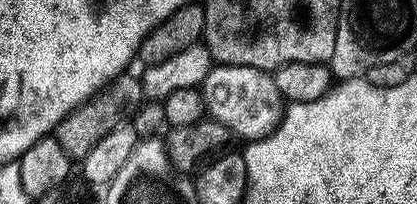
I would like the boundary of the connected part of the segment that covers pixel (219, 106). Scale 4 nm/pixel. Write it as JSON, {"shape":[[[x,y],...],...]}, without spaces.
{"shape":[[[217,64],[207,74],[207,78],[199,86],[199,91],[205,103],[206,113],[217,123],[227,126],[234,137],[242,136],[242,141],[252,142],[268,136],[277,128],[283,115],[283,101],[275,86],[272,75],[264,68],[251,66],[235,66],[234,64]]]}

